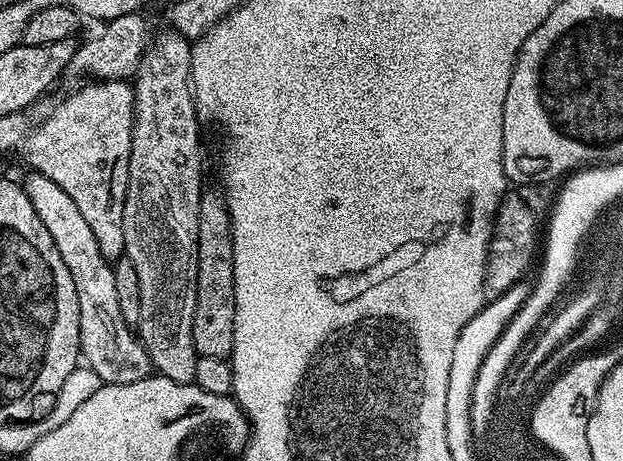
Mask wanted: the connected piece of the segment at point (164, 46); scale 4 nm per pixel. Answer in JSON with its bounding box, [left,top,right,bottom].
[124,32,204,383]

